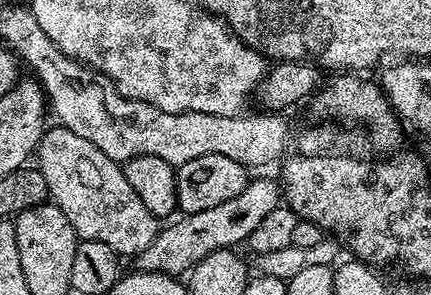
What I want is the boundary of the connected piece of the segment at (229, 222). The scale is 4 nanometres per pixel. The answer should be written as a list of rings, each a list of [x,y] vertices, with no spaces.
[[[253,176],[247,187],[239,195],[234,195],[234,199],[226,199],[226,203],[218,203],[218,207],[209,207],[207,211],[183,214],[179,218],[181,221],[168,223],[173,225],[165,224],[153,242],[134,257],[135,268],[141,273],[165,273],[171,277],[187,274],[214,251],[243,246],[250,231],[254,231],[264,216],[270,215],[270,211],[281,204],[279,180]]]

